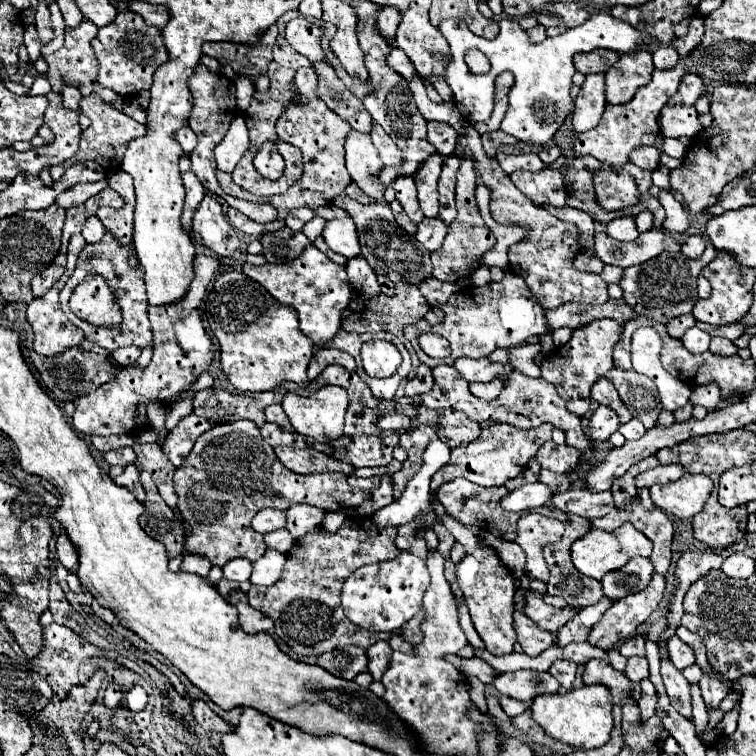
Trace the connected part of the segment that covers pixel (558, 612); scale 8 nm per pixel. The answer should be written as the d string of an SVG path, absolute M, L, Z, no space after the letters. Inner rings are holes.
M529 590L527 594L527 606L525 606L525 614L539 626L539 628L545 628L549 632L555 632L559 626L563 626L565 622L569 622L575 612L579 608L573 608L573 606L565 606L565 608L553 608L553 606L547 606L543 602L543 596L535 590Z

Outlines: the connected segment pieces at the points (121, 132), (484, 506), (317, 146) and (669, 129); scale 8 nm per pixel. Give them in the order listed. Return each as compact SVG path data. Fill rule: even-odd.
M97 94L85 96L85 98L79 102L79 106L81 106L81 112L83 112L85 116L89 116L91 126L81 134L81 146L79 146L77 154L75 154L71 160L67 160L63 166L53 166L53 168L51 168L51 178L53 178L53 180L59 180L59 178L63 176L63 168L71 166L71 164L77 162L77 160L93 160L93 162L101 164L103 168L105 168L105 166L117 168L117 166L121 164L121 156L125 154L125 148L127 148L129 140L145 135L145 125L141 125L133 120L133 118L129 118L129 116L123 114L121 110L105 104Z
M457 478L457 480L451 480L451 482L445 482L439 490L437 490L437 498L439 498L439 502L445 506L445 510L447 510L447 514L449 516L453 516L455 520L459 520L463 526L467 526L467 528L471 528L471 530L487 530L487 532L491 532L493 536L497 536L497 538L503 538L503 540L515 540L515 536L517 536L517 523L519 518L523 516L523 513L527 512L518 512L517 514L511 514L511 512L506 512L500 507L500 501L507 496L507 490L500 487L485 487L485 486L477 486L477 484L473 484L473 482L469 482L469 480L465 480L465 478Z
M299 68L295 70L295 78L293 78L293 88L295 92L295 100L289 102L285 106L285 112L279 116L276 124L276 132L278 137L293 146L297 146L303 152L303 160L305 160L305 168L303 168L303 176L301 180L297 180L297 184L293 184L287 192L277 194L277 196L253 196L251 192L245 192L241 186L237 186L231 178L229 172L221 172L217 168L217 180L219 186L229 194L229 196L237 196L243 200L251 200L251 202L269 202L277 208L279 212L279 220L271 222L271 224L249 224L249 226L235 226L237 230L241 230L243 234L261 238L263 234L269 232L277 232L281 228L285 228L285 216L289 214L291 208L319 208L319 206L329 206L333 202L335 196L341 196L343 190L347 188L347 184L351 182L349 172L345 168L345 136L353 130L349 126L347 120L343 120L341 116L337 116L333 110L327 108L327 104L317 96L317 74L313 68Z
M679 104L664 106L660 112L658 123L665 138L686 136L693 139L697 136L697 132L703 130L695 108L679 106Z

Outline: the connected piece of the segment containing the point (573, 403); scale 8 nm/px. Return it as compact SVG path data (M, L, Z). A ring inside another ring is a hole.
M593 320L587 326L581 326L573 332L573 338L561 346L555 348L549 356L543 358L541 362L541 376L555 384L559 396L567 404L567 408L577 414L585 416L591 410L591 386L605 376L613 368L613 346L619 340L619 334L623 330L623 324L615 320Z

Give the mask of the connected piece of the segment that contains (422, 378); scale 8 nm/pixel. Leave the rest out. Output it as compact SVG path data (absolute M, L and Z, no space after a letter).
M427 364L417 368L417 376L405 384L405 396L413 397L429 392L433 388L433 370Z

